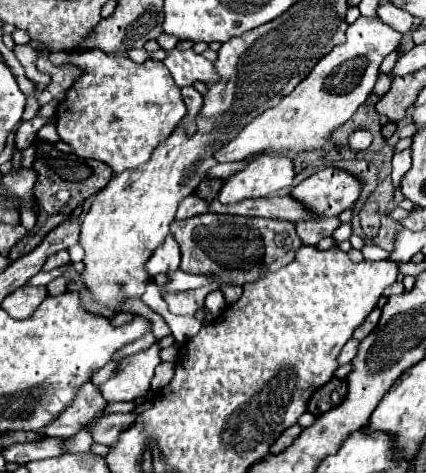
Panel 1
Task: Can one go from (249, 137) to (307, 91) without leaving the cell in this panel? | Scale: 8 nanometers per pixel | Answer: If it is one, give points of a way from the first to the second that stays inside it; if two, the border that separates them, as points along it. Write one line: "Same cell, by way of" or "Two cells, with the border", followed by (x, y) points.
Same cell, by way of (257, 130), (285, 125), (299, 116)

